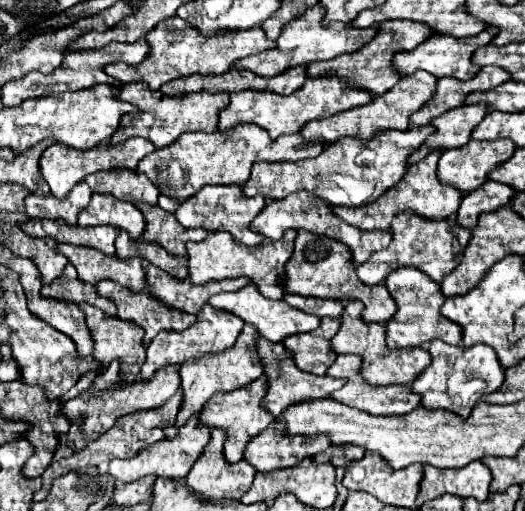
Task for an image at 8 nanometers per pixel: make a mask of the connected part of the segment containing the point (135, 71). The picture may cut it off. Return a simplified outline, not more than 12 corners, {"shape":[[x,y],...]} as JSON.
{"shape":[[171,16],[149,34],[145,64],[103,68],[151,90],[227,72],[275,48],[263,28],[203,36]]}

